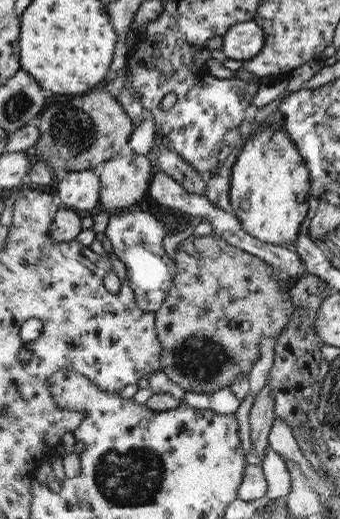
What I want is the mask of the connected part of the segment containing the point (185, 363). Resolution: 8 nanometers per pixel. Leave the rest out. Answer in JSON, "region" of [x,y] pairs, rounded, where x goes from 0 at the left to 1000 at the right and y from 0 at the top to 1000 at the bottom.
{"region":[[[647,453],[594,455],[594,461],[600,484],[588,484],[565,462],[529,468],[515,484],[518,528],[491,574],[456,599],[459,632],[462,649],[479,665],[476,715],[500,732],[547,755],[629,757],[676,746],[700,724],[735,719],[741,705],[765,692],[759,665],[768,653],[794,647],[818,653],[838,636],[868,597],[850,566],[865,539],[844,539],[844,563],[832,563],[818,543],[794,532],[791,509],[765,495],[676,472]]]}

